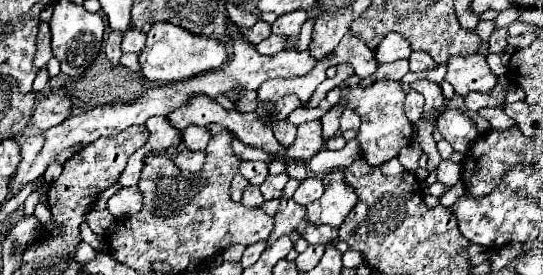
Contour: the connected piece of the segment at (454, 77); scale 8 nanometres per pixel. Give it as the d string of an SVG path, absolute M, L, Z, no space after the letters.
M470 54L470 56L450 56L446 62L446 82L450 82L456 90L456 94L466 96L468 92L480 90L490 92L496 86L496 76L492 74L486 56L482 54Z

